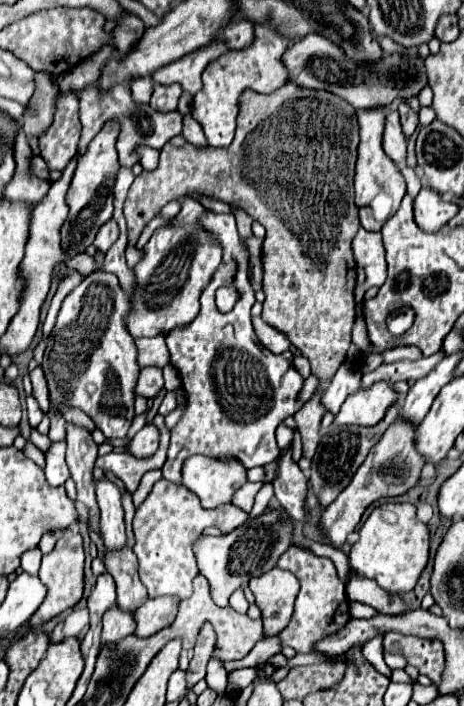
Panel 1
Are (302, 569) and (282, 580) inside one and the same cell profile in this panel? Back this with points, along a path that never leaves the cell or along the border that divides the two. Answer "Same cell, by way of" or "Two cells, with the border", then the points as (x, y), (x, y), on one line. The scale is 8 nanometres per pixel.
Two cells, with the border (277, 566), (279, 569), (290, 571), (300, 583), (300, 591), (294, 604), (291, 620), (287, 628), (282, 633), (279, 633), (278, 636)

